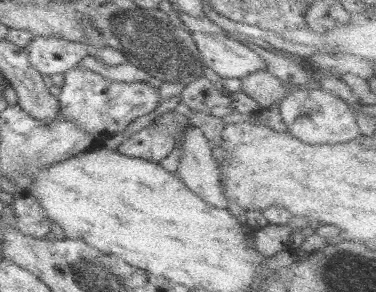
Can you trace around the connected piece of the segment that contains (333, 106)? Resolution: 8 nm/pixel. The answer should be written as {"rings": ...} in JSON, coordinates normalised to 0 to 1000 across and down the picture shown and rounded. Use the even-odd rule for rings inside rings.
{"rings":[[[851,295],[782,305],[742,349],[745,397],[766,455],[814,493],[899,493],[957,466],[955,432],[926,353]]]}

